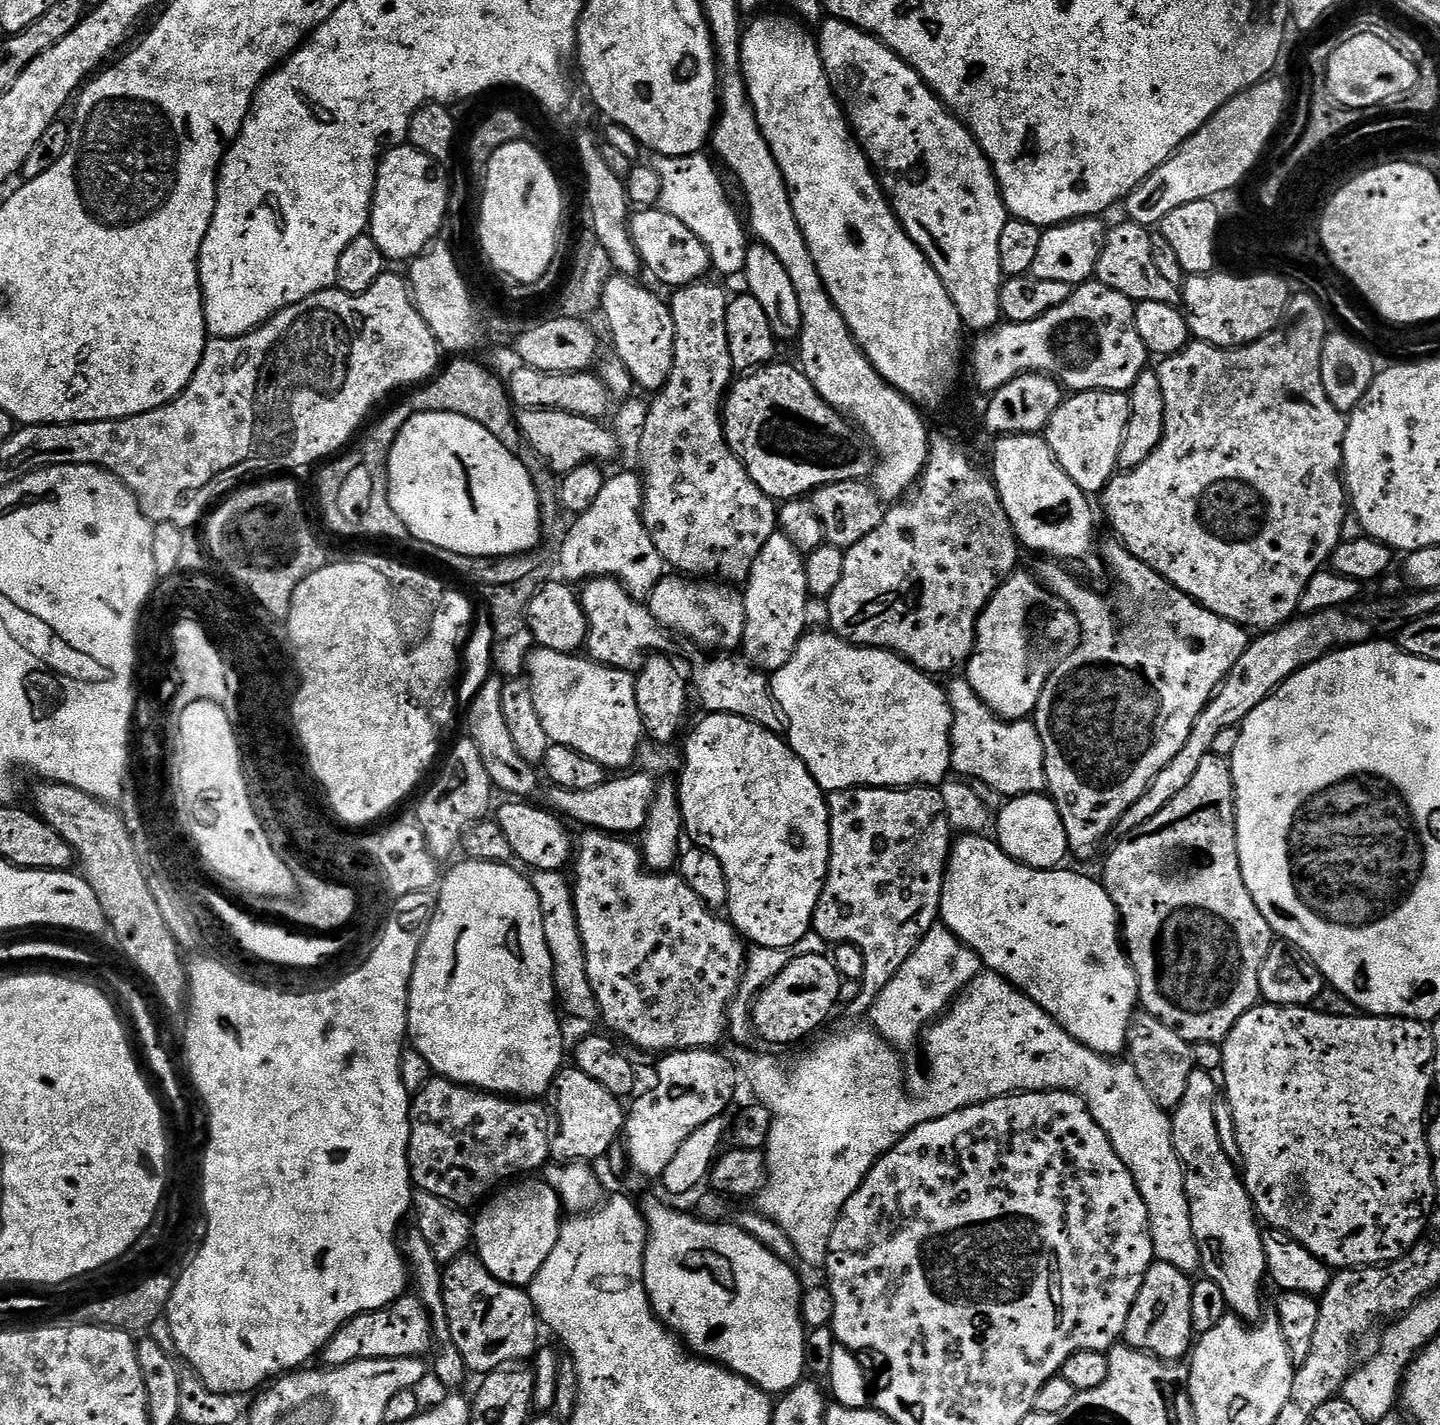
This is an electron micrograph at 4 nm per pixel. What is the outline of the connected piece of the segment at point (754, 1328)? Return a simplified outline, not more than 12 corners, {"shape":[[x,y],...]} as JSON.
{"shape":[[656,1200],[644,1285],[693,1356],[805,1379],[793,1265]]}

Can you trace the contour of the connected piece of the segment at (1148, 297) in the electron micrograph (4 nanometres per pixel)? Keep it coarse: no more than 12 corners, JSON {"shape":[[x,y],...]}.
{"shape":[[1143,224],[1107,229],[1095,279],[1136,304],[1179,305]]}

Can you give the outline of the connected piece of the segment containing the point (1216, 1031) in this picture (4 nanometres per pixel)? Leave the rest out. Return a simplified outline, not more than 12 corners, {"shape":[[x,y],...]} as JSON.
{"shape":[[1202,758],[1102,883],[1139,1007],[1219,1045],[1274,943],[1231,763]]}

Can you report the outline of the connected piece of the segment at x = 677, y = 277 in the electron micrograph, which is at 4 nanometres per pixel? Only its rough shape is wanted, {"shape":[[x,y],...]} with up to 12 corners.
{"shape":[[658,207],[631,217],[640,263],[668,290],[703,281],[711,254]]}

